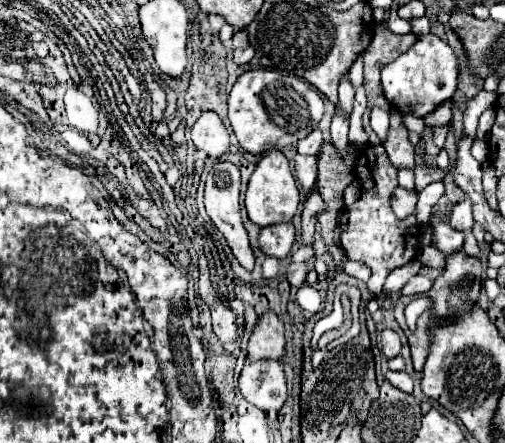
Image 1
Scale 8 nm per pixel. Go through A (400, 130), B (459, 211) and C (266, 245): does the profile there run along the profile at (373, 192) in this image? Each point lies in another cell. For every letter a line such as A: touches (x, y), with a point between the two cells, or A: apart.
A: touches (389, 158)
B: apart
C: apart

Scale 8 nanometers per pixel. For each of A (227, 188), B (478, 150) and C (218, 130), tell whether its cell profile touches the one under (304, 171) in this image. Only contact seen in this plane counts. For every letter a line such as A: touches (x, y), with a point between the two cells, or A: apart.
A: apart
B: apart
C: apart

